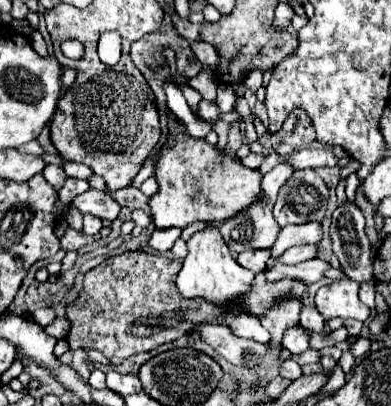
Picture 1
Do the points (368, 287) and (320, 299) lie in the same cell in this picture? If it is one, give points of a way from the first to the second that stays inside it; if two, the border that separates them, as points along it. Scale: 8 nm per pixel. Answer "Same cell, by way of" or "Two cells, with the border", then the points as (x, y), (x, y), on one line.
Two cells, with the border (359, 283), (360, 300), (363, 301), (371, 309)

